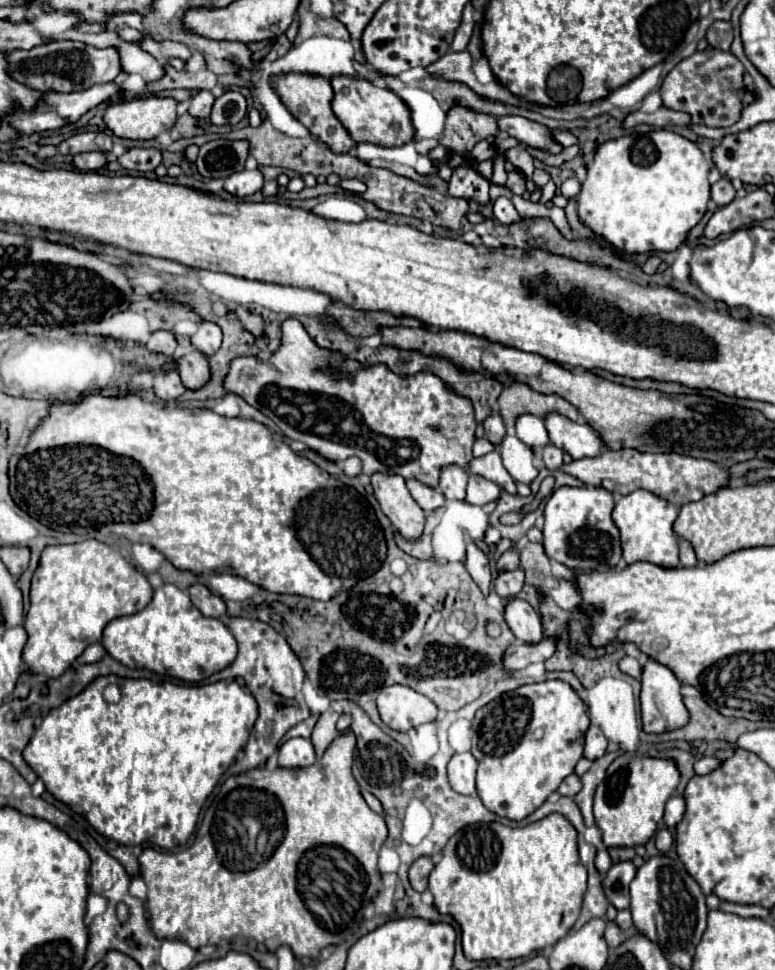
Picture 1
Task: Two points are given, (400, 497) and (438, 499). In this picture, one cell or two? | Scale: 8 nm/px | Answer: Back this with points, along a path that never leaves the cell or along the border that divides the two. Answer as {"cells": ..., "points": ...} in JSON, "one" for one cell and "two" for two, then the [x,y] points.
{"cells":"two","points":[[405,479],[412,498],[428,514]]}

